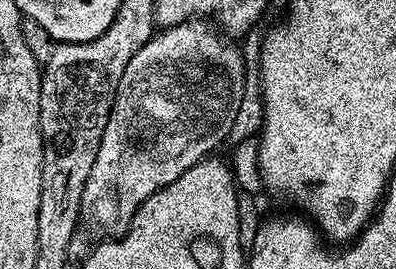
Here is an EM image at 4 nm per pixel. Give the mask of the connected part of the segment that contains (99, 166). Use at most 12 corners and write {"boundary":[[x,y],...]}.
{"boundary":[[203,18],[126,64],[80,217],[121,238],[209,157],[243,52]]}

